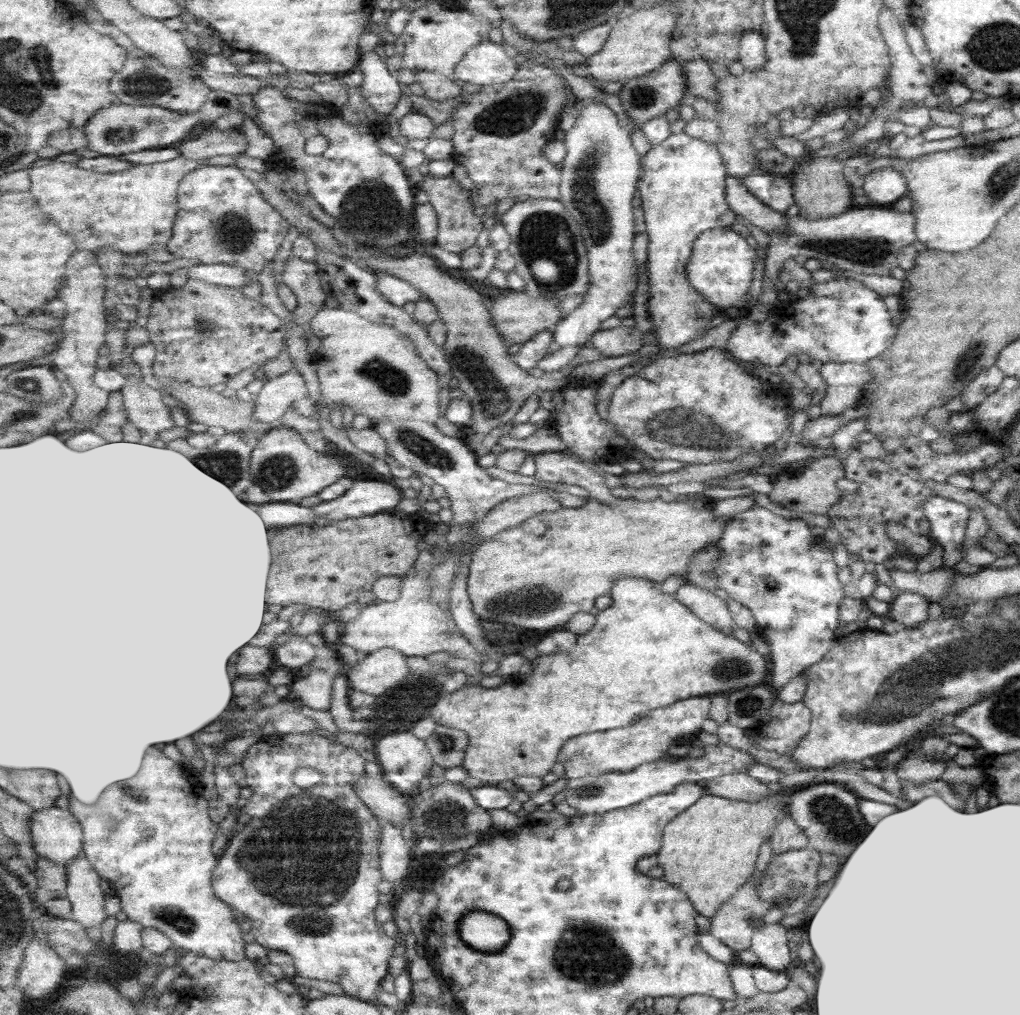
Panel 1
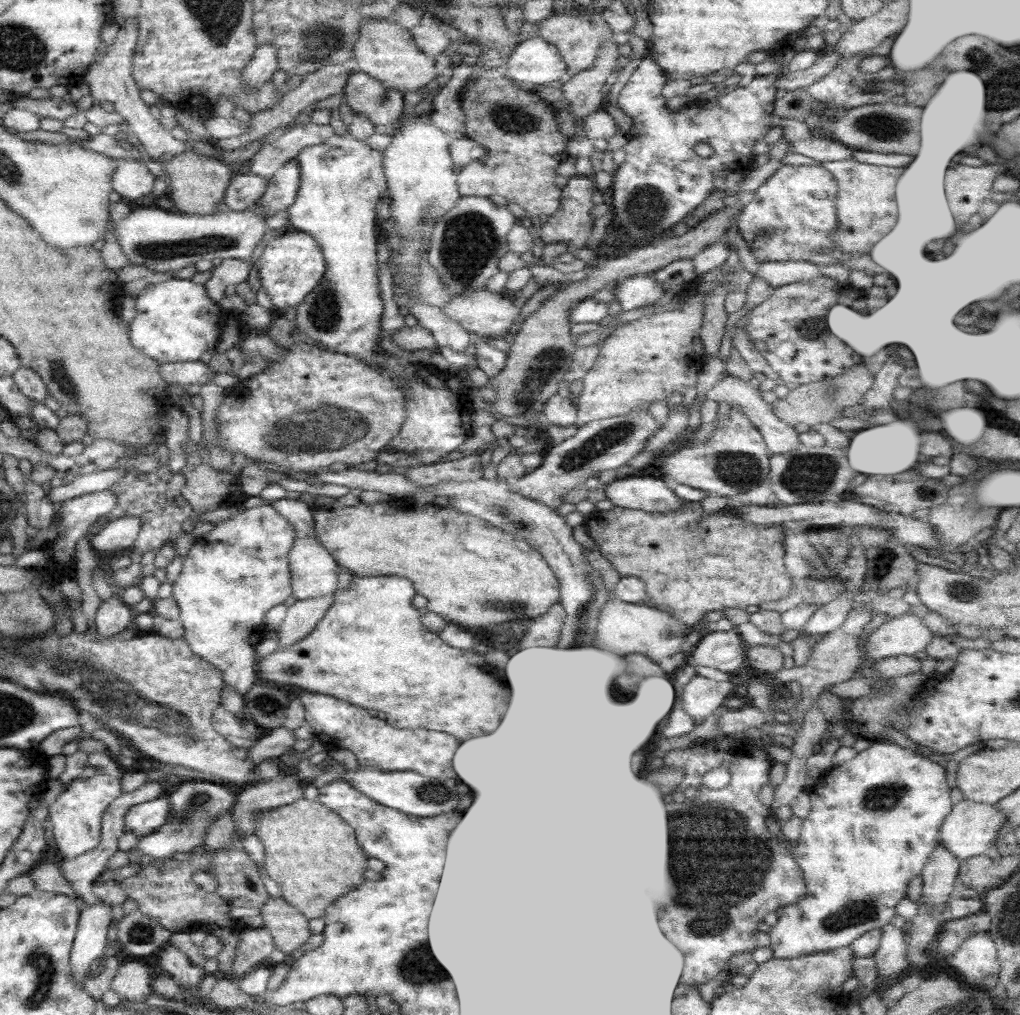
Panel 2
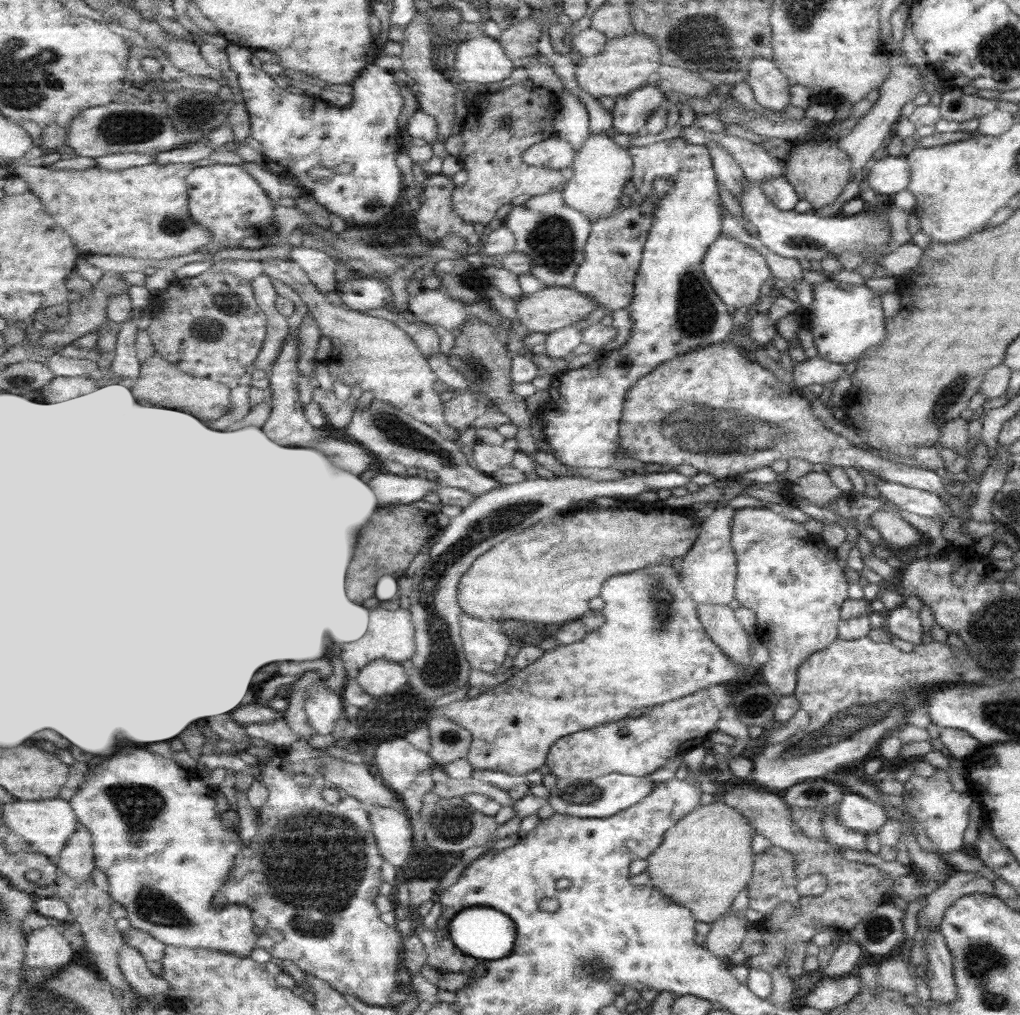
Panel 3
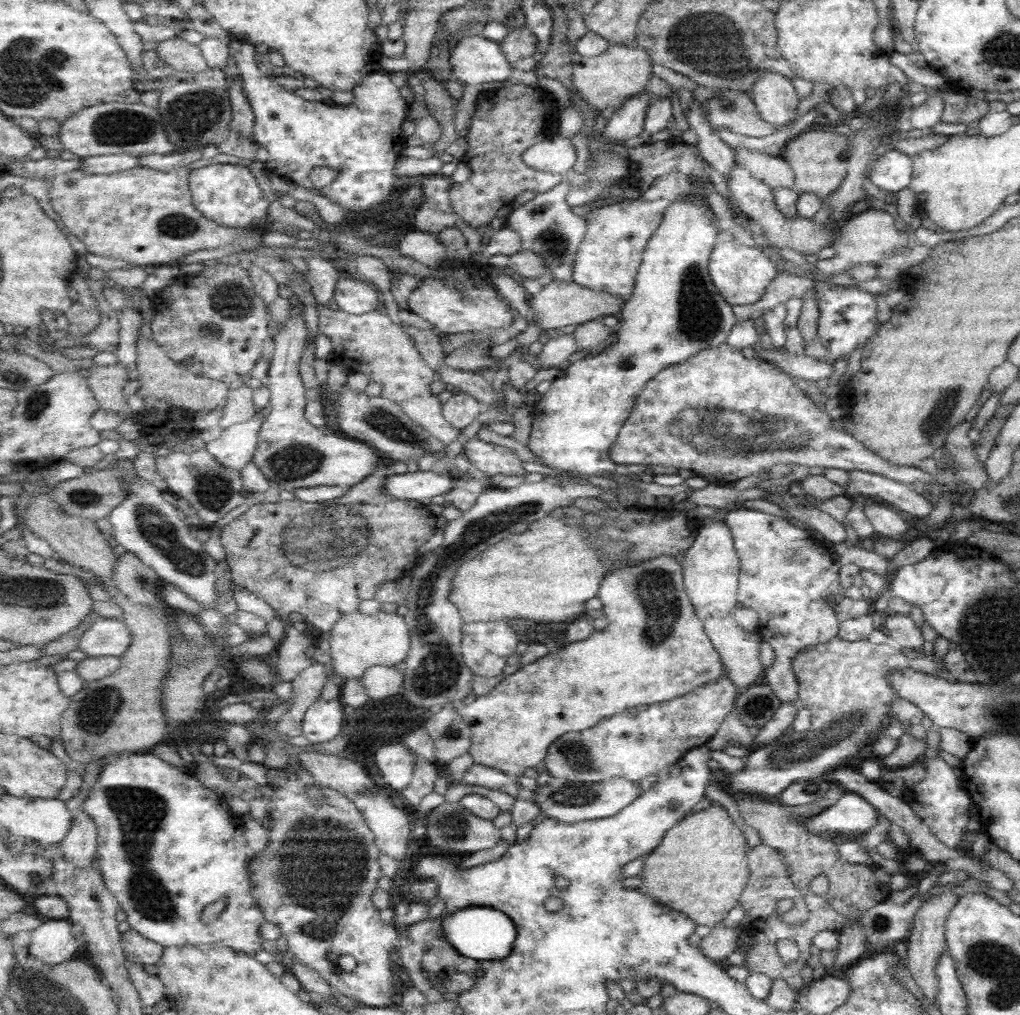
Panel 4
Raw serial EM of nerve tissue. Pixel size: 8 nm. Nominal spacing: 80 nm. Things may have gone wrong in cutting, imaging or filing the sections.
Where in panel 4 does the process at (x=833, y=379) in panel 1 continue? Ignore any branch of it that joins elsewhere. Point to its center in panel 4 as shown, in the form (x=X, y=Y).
(x=810, y=369)

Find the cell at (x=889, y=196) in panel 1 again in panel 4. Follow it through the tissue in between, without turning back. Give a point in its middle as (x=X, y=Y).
(x=891, y=171)

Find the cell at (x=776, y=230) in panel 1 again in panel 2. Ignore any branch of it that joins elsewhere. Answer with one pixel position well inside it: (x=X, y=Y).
(x=280, y=189)

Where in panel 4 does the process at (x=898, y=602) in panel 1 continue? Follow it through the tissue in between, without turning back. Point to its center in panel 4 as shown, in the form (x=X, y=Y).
(x=902, y=632)

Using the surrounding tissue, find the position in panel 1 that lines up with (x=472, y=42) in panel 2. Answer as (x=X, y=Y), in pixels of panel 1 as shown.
(x=547, y=42)

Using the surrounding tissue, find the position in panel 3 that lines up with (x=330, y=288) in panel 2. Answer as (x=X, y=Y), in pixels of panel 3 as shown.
(x=689, y=288)

